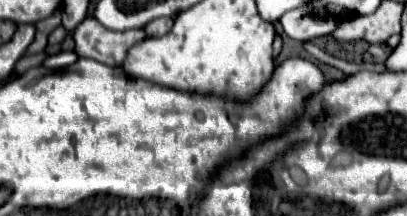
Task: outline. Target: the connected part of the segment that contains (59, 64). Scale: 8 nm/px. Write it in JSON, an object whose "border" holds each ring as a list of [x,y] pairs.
{"border":[[[62,51],[59,55],[52,56],[52,66],[45,66],[47,69],[58,70],[72,65],[77,60],[74,51]]]}

